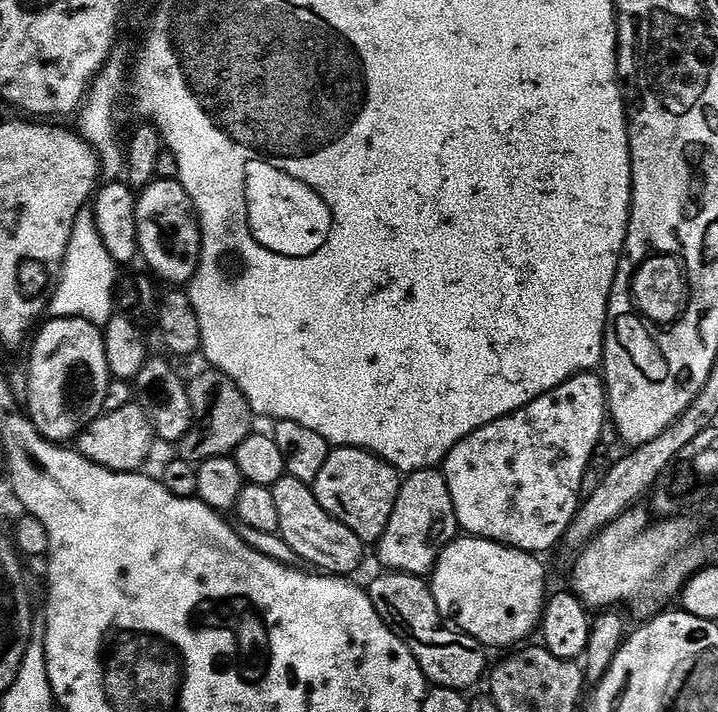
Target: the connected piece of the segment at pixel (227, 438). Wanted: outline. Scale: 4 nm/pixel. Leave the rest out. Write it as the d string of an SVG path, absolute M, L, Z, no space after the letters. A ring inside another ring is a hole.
M207 370L187 381L190 406L193 407L193 422L189 432L178 443L179 459L199 466L204 460L231 457L236 447L253 431L254 413L246 402L242 390L221 372Z

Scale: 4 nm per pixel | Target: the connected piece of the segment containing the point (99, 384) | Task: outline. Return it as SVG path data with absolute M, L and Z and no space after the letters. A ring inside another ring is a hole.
M62 316L59 318L49 319L49 324L41 330L40 333L35 336L31 341L32 344L32 357L26 361L26 367L28 369L29 378L29 398L26 411L28 417L34 422L34 426L38 430L38 434L42 434L47 440L53 442L72 442L76 437L80 435L82 429L86 426L90 426L90 422L94 422L103 413L103 402L106 399L107 388L110 383L110 373L108 370L108 363L106 362L106 346L104 345L104 333L101 325L91 324L89 320L79 320L77 316Z

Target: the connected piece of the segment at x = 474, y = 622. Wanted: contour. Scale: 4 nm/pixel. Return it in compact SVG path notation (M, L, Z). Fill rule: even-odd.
M461 535L442 550L436 567L430 573L432 597L438 610L449 624L470 634L489 650L508 648L511 644L523 645L528 635L535 633L544 619L544 605L550 595L548 572L539 555L498 544L494 540L482 540L478 536Z

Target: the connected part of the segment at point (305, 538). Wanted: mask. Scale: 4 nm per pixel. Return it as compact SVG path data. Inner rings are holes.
M285 475L277 484L271 485L274 502L278 505L278 526L280 537L290 545L305 565L330 576L351 577L364 564L365 541L350 530L338 518L334 518L318 502L315 491L306 482Z

